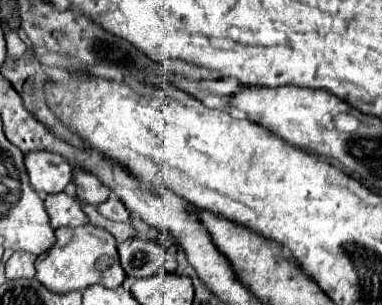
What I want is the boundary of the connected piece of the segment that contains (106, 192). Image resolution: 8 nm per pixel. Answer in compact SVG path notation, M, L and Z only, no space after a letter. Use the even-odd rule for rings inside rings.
M74 169L74 181L76 181L76 195L82 203L100 205L110 197L110 187L106 187L92 173L86 173L82 169Z

